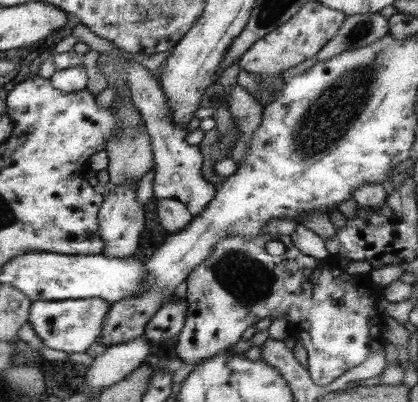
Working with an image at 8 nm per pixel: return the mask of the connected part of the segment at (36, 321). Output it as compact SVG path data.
M101 298L32 301L28 322L45 346L67 353L85 352L97 341L111 305Z

